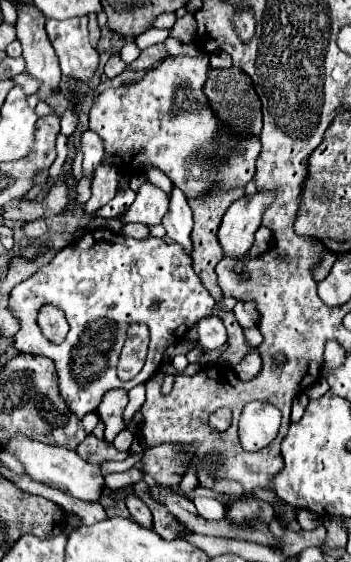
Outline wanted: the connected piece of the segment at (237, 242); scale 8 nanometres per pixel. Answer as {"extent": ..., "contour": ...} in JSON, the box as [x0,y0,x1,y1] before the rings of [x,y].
{"extent":[219,190,275,256],"contour":[[[257,190],[253,196],[243,196],[233,202],[221,222],[219,242],[227,256],[243,256],[253,246],[253,236],[261,226],[265,210],[275,202],[273,190]]]}

